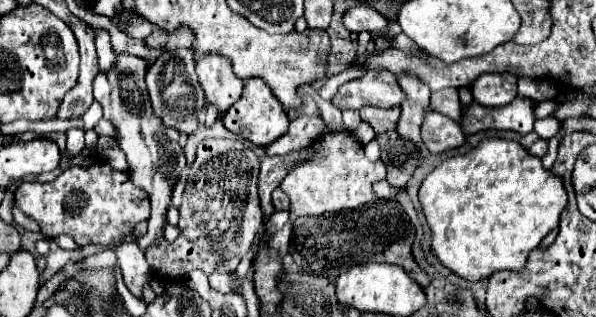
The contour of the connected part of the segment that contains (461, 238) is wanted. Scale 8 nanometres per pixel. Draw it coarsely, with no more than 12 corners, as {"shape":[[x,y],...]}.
{"shape":[[484,139],[420,185],[432,255],[480,281],[558,225],[562,179]]}

